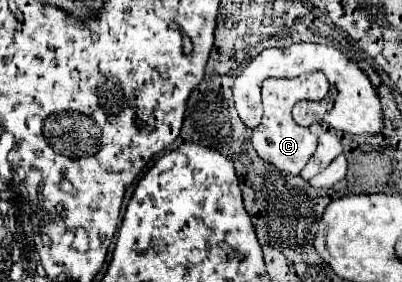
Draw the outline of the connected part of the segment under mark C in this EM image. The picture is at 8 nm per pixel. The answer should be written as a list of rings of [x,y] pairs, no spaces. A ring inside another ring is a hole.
[[[319,71],[299,75],[293,79],[265,79],[263,83],[263,119],[261,125],[255,127],[251,133],[251,145],[265,163],[277,167],[287,175],[299,175],[305,163],[309,161],[309,157],[313,155],[313,151],[317,149],[317,137],[307,127],[299,127],[291,119],[293,105],[297,101],[317,97],[317,89],[319,89],[319,97],[321,93],[327,95],[329,91],[329,83],[325,75]]]

